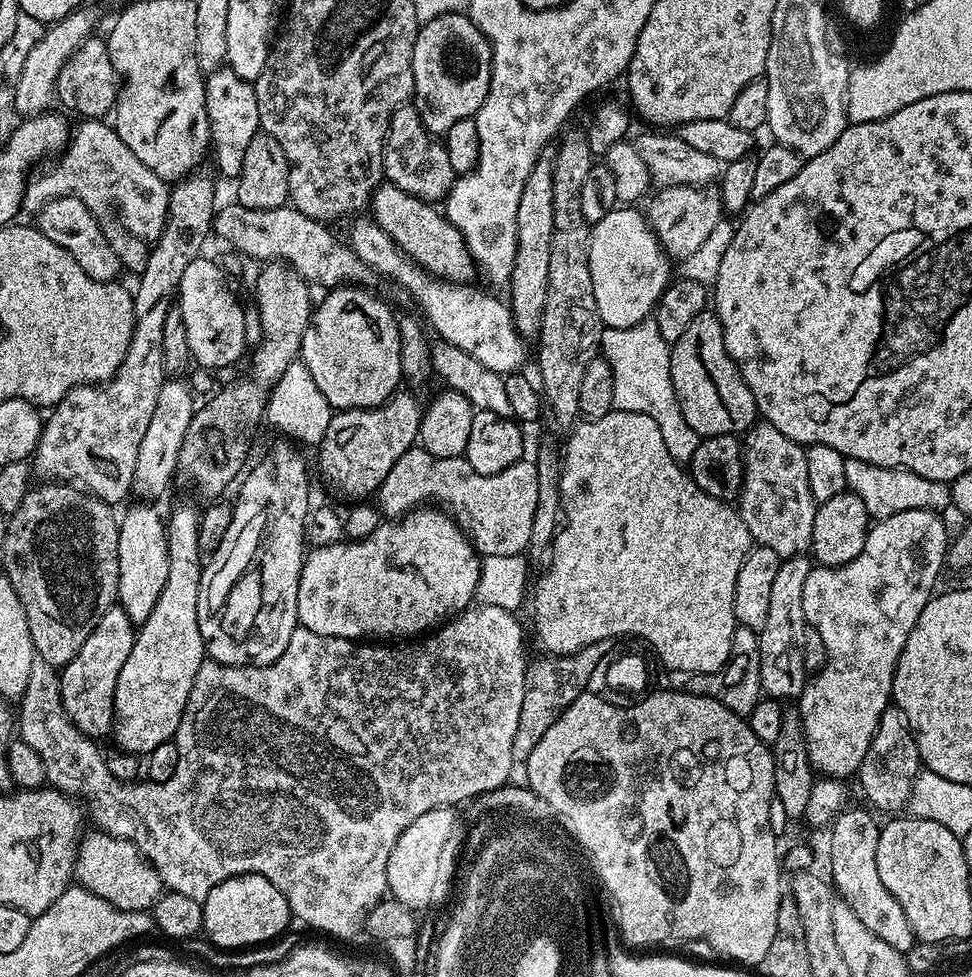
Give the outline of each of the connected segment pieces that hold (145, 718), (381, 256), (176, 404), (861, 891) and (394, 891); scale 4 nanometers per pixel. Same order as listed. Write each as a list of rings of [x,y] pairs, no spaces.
[[[192,504],[178,505],[172,517],[167,517],[166,527],[170,574],[166,574],[166,586],[162,586],[150,618],[135,629],[136,641],[114,690],[114,737],[123,751],[137,754],[146,754],[175,737],[186,710],[186,698],[190,698],[190,686],[194,686],[194,674],[198,674],[206,659],[202,630],[198,630],[198,590],[200,575],[204,573],[198,542],[198,508]]]
[[[356,218],[351,221],[352,229],[346,235],[347,243],[352,245],[354,254],[370,266],[373,273],[389,276],[396,283],[401,284],[414,299],[420,303],[424,311],[423,319],[430,325],[431,331],[437,332],[439,339],[446,344],[458,346],[458,350],[466,350],[470,358],[478,358],[482,366],[490,366],[490,370],[507,374],[517,371],[524,360],[525,341],[516,333],[512,321],[512,309],[503,299],[491,296],[488,292],[479,292],[466,282],[441,280],[439,276],[432,276],[417,260],[410,257],[396,245],[371,218]]]
[[[184,378],[165,379],[162,390],[158,390],[158,402],[154,405],[154,414],[150,417],[146,435],[138,445],[138,462],[134,466],[134,482],[132,492],[140,498],[160,496],[178,476],[180,467],[180,451],[186,438],[186,430],[190,430],[190,422],[194,411],[192,404],[192,388]]]
[[[845,807],[830,825],[830,831],[832,831],[832,837],[828,840],[828,860],[832,863],[830,883],[835,895],[847,902],[850,910],[854,910],[854,914],[858,914],[862,926],[866,926],[866,930],[870,930],[870,934],[878,934],[878,938],[882,938],[882,942],[886,942],[886,946],[894,946],[894,950],[908,953],[914,945],[912,927],[910,922],[906,922],[906,914],[902,914],[902,906],[898,906],[898,898],[894,898],[894,894],[890,894],[890,890],[886,890],[882,878],[878,878],[876,851],[881,825],[876,824],[875,818],[877,819],[877,817],[867,807],[864,807],[865,809],[852,807]]]
[[[455,807],[426,810],[422,818],[414,818],[414,822],[402,830],[398,842],[394,842],[394,850],[390,850],[390,862],[386,862],[386,882],[391,899],[402,902],[410,909],[421,910],[430,907],[439,896],[449,895],[466,835],[465,825],[456,821],[456,812]]]

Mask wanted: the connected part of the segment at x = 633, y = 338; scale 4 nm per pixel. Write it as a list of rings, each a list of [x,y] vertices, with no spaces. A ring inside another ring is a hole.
[[[649,318],[629,328],[605,328],[600,339],[600,352],[612,368],[614,378],[614,398],[612,407],[617,412],[633,412],[634,414],[650,414],[654,422],[658,422],[658,431],[662,433],[662,442],[666,442],[666,450],[670,450],[670,458],[674,458],[682,466],[692,459],[694,450],[698,450],[701,436],[682,418],[678,398],[674,394],[674,382],[670,378],[671,347],[658,334],[655,319]]]

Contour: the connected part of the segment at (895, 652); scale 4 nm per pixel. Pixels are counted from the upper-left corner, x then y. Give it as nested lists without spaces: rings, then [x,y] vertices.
[[[915,508],[914,510],[902,510],[902,514],[894,514],[885,520],[875,521],[868,529],[868,537],[862,546],[862,554],[858,554],[858,558],[854,558],[837,568],[814,566],[810,570],[810,574],[806,574],[806,586],[802,590],[804,618],[811,627],[818,630],[818,634],[822,634],[822,642],[826,642],[828,657],[824,665],[820,667],[820,671],[815,673],[805,683],[804,692],[798,698],[798,707],[800,709],[804,733],[806,734],[808,757],[810,758],[813,769],[821,777],[843,781],[847,781],[849,779],[848,776],[855,777],[862,766],[862,758],[866,758],[866,750],[870,750],[870,742],[878,730],[878,722],[882,718],[884,711],[889,708],[890,701],[892,700],[894,670],[896,669],[898,658],[902,654],[902,646],[906,646],[906,638],[910,638],[910,630],[914,630],[914,622],[918,622],[918,614],[922,614],[926,602],[932,599],[934,593],[937,591],[936,579],[939,578],[940,571],[945,571],[946,568],[950,532],[948,536],[948,528],[944,525],[944,520],[940,516],[943,515],[931,508]]]

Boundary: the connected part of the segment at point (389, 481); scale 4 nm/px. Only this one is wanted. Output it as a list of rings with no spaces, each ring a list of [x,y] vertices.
[[[413,446],[406,450],[406,454],[402,454],[402,458],[398,458],[398,462],[394,462],[390,474],[386,474],[378,499],[381,513],[388,518],[403,518],[425,502],[447,510],[481,557],[494,554],[524,554],[527,553],[530,530],[534,526],[534,510],[538,507],[538,470],[531,459],[522,458],[514,462],[514,466],[506,466],[506,470],[498,474],[483,476],[478,474],[463,456],[438,458],[427,452],[423,446]]]

